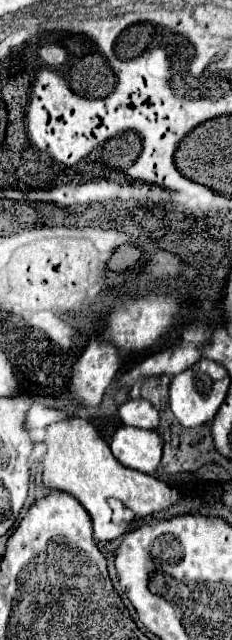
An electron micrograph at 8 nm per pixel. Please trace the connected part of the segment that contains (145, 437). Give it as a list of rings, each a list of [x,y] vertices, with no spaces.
[[[120,427],[110,441],[110,449],[118,461],[130,469],[154,475],[162,459],[164,439],[156,431]]]

